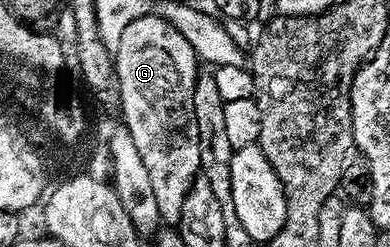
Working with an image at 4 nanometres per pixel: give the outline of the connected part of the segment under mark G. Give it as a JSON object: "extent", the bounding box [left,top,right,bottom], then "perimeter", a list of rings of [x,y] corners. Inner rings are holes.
{"extent":[113,16,201,225],"perimeter":[[[146,16],[129,22],[113,55],[117,78],[120,80],[122,123],[133,138],[133,146],[137,146],[137,151],[141,154],[141,162],[145,162],[145,170],[149,170],[160,217],[166,223],[167,220],[171,223],[168,225],[178,225],[182,203],[190,192],[191,184],[201,172],[201,146],[197,138],[197,118],[193,116],[193,90],[201,71],[200,61],[182,33],[159,16]]]}

